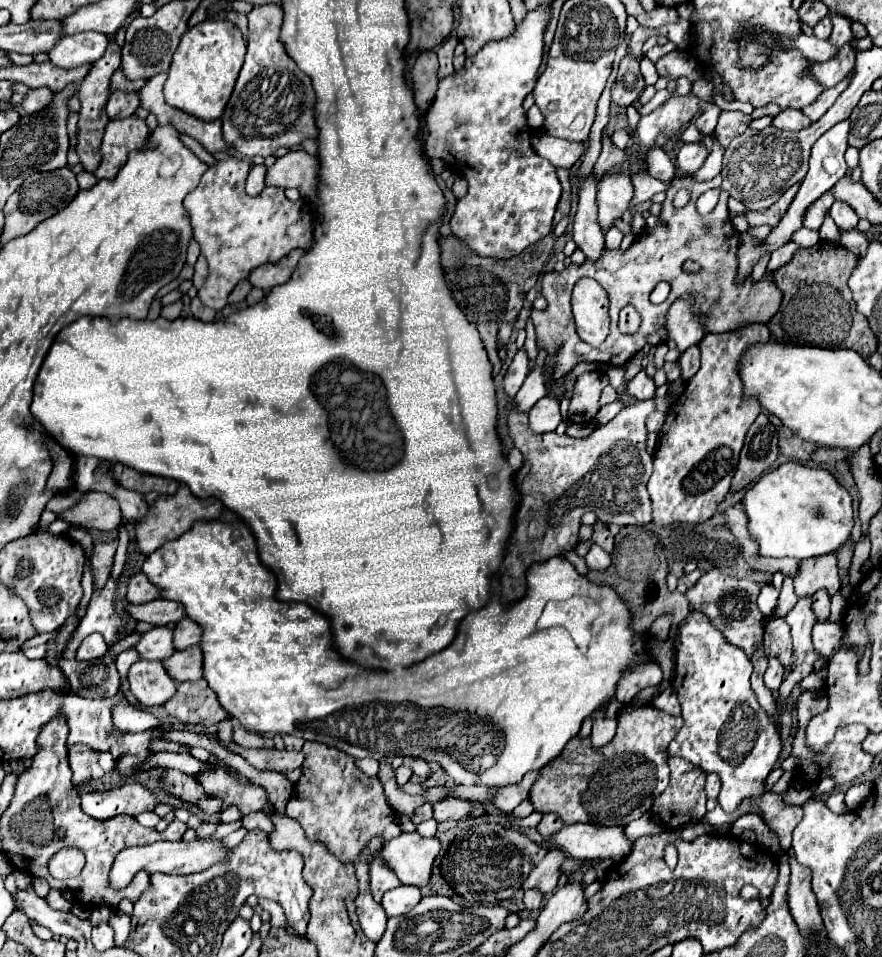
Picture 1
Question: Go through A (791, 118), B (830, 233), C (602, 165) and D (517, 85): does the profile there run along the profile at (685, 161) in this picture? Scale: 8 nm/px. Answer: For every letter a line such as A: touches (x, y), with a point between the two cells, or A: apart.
A: apart
B: apart
C: apart
D: apart

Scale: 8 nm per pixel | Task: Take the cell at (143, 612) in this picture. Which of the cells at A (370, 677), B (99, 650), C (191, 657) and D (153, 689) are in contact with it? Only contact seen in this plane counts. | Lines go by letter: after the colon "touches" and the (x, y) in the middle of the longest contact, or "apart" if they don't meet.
A: touches (176, 602)
B: apart
C: apart
D: apart

